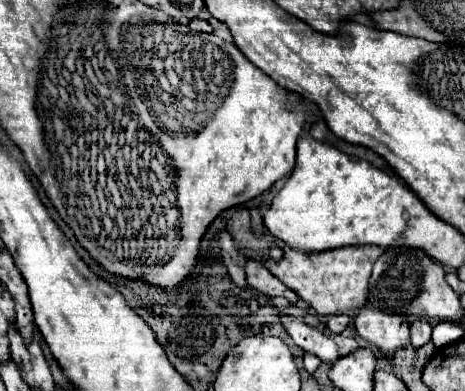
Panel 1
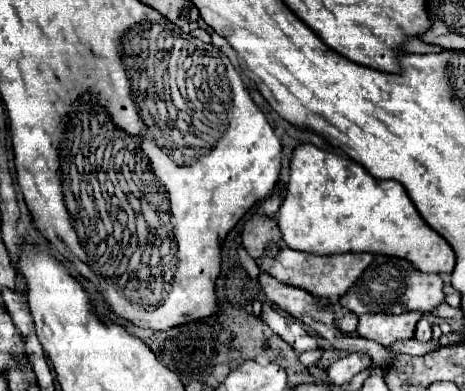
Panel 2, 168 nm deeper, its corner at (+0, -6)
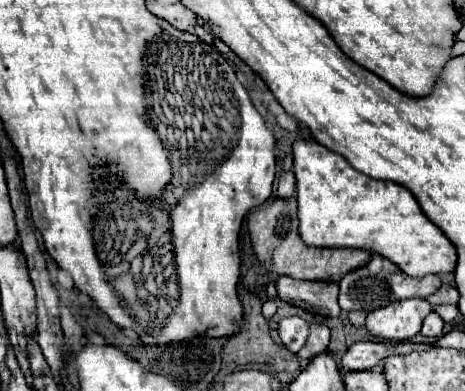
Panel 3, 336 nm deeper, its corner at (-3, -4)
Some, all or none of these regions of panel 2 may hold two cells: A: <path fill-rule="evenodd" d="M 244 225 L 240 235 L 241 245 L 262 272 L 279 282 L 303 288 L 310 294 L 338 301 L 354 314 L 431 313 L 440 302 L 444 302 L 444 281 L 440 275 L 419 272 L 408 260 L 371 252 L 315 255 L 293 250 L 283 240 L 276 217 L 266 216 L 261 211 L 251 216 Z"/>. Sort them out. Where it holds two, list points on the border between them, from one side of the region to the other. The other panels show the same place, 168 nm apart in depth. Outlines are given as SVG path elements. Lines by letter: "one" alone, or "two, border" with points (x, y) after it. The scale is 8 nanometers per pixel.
A: two, border (374, 255), (368, 266), (338, 300)

